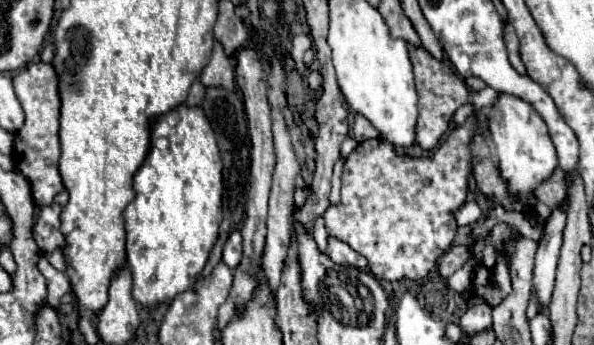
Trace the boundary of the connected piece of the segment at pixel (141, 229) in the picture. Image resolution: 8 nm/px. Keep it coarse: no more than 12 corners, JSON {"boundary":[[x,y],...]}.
{"boundary":[[199,107],[151,125],[123,211],[133,297],[193,291],[221,157]]}

